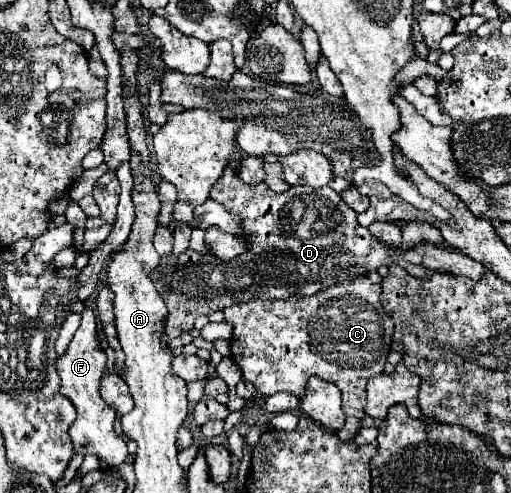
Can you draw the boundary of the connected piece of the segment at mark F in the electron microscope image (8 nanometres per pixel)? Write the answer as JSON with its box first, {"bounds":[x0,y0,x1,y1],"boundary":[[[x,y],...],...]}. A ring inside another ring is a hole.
{"bounds":[56,306,128,468],"boundary":[[[86,306],[80,316],[82,316],[80,328],[76,330],[66,352],[62,356],[58,356],[58,360],[56,360],[58,362],[56,370],[58,370],[60,380],[62,380],[60,392],[78,410],[78,418],[70,426],[70,438],[72,438],[74,454],[96,454],[106,464],[106,468],[118,468],[126,460],[128,448],[126,448],[126,442],[114,432],[116,412],[100,398],[100,392],[98,392],[100,378],[106,372],[106,352],[100,348],[94,310],[90,306]]]}

